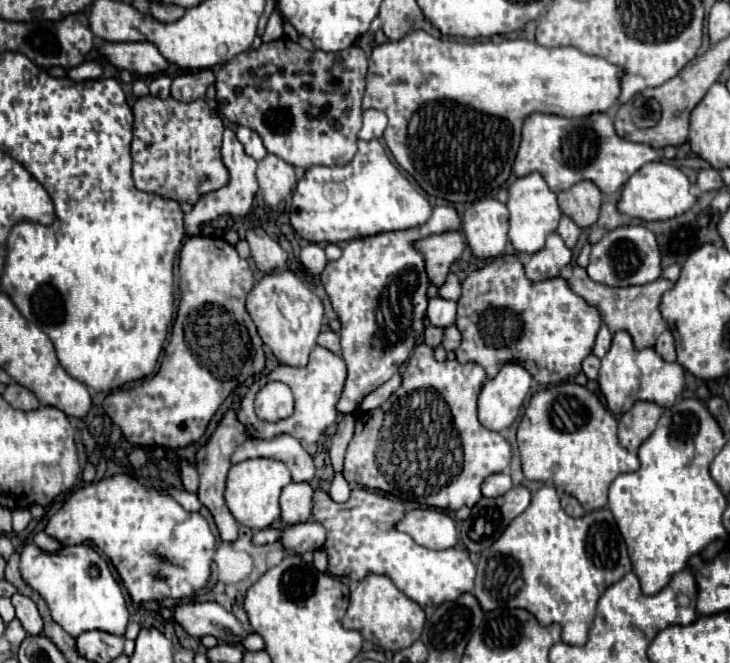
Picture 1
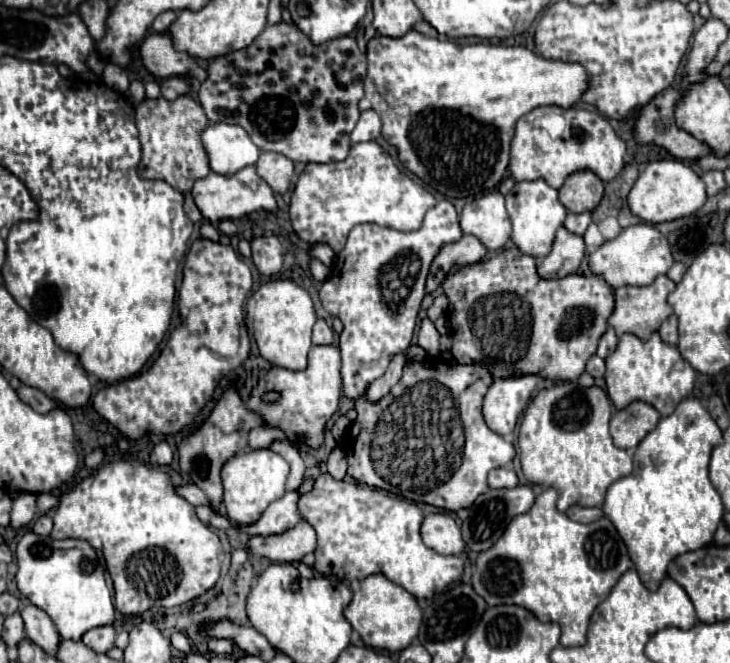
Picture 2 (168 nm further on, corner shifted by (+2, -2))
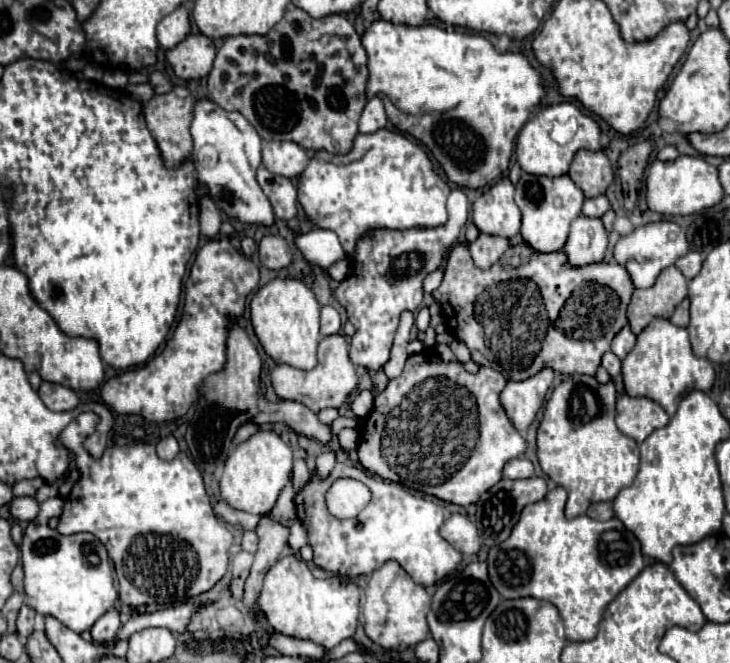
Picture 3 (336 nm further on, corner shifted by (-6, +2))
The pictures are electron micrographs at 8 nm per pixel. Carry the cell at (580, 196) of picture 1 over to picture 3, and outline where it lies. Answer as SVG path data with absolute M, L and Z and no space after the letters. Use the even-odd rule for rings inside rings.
M579 150L569 168L569 178L583 190L585 198L605 194L613 182L613 168L603 152Z

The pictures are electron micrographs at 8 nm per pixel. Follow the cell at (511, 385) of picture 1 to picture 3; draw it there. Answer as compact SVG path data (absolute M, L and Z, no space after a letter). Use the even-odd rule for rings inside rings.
M543 368L533 378L527 378L527 380L521 380L521 382L509 382L503 388L503 394L499 396L501 406L505 408L513 426L521 434L533 422L537 410L541 408L541 404L547 396L551 382L553 382L553 370Z

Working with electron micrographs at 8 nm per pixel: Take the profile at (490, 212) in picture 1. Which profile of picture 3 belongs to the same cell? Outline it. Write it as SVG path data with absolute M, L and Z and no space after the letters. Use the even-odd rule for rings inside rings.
M503 178L473 202L473 224L479 232L501 238L511 238L519 232L521 212L513 202L513 194L513 184Z

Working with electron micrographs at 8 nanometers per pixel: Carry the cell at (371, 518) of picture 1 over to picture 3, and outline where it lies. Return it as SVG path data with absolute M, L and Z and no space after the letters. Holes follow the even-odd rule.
M337 462L331 476L323 482L311 476L307 486L295 496L295 508L301 522L307 526L315 566L339 576L355 578L361 574L371 574L387 560L395 560L403 566L403 570L407 570L407 574L411 574L415 582L421 586L433 586L445 576L453 574L463 560L461 552L445 542L437 532L445 520L443 506L417 498L395 482L371 478L365 474L365 470L359 470L351 464ZM337 478L357 478L371 490L371 502L359 516L351 520L339 520L327 510L325 492Z

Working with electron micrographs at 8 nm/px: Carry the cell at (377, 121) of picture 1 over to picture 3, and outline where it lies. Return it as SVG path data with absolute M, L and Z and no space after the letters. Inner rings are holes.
M371 98L363 108L363 114L359 120L359 132L373 134L375 130L381 130L385 126L387 126L387 114L385 114L383 102L379 98Z

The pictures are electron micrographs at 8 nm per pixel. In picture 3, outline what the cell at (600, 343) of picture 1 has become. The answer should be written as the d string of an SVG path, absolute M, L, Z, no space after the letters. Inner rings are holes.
M623 326L621 332L613 338L611 342L611 350L617 358L625 358L627 352L635 346L635 334L629 330L629 326Z

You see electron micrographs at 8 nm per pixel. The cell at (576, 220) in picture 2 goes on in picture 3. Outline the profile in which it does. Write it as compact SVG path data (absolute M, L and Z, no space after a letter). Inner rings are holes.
M597 196L597 198L585 200L581 214L583 214L583 216L589 216L589 218L601 218L607 210L609 210L609 200L607 200L607 196Z

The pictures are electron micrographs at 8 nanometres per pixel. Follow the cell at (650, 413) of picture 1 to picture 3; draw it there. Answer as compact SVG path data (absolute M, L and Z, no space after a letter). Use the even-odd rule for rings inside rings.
M623 394L617 400L617 428L641 444L653 430L669 422L667 412L649 398L631 398Z

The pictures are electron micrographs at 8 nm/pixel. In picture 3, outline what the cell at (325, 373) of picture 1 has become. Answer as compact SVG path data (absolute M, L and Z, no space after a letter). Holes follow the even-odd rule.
M333 334L333 336L323 338L321 344L319 344L319 364L309 372L297 370L289 364L275 366L273 372L271 372L271 384L273 384L275 394L281 400L301 402L313 412L319 412L323 408L339 408L357 386L357 372L355 372L355 366L351 364L351 360L349 360L347 338L341 336L341 334Z

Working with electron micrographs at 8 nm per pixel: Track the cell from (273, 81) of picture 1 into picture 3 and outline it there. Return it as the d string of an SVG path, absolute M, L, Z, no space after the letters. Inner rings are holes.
M291 6L283 20L277 22L265 36L225 38L207 76L207 90L209 98L223 110L239 110L265 142L289 140L305 150L347 154L353 148L357 122L367 104L367 78L367 52L353 24L345 16L325 16L315 20L301 8Z

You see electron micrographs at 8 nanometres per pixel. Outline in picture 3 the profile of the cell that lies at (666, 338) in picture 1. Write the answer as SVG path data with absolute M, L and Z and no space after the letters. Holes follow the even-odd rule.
M687 298L677 306L677 310L671 316L671 322L675 326L683 326L683 328L689 324L689 300Z

